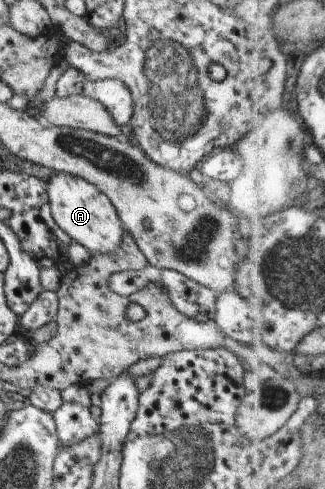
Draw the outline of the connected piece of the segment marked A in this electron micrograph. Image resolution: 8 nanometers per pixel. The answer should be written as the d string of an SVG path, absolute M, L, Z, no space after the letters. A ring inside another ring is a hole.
M57 172L47 182L49 186L46 192L53 220L72 242L87 248L91 255L113 254L121 246L124 236L121 220L111 200L94 184L64 172Z

